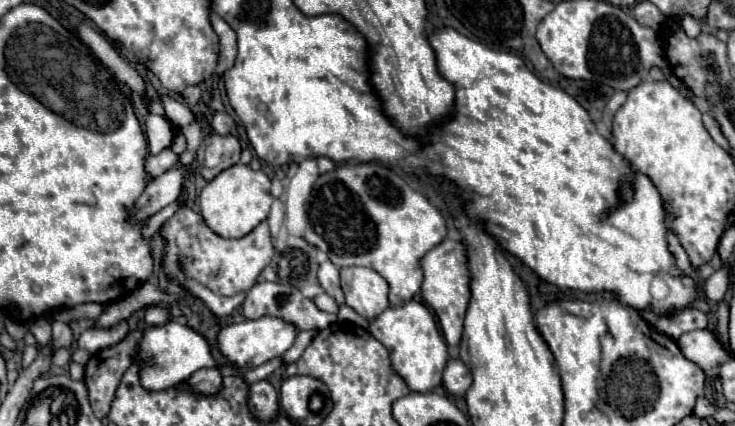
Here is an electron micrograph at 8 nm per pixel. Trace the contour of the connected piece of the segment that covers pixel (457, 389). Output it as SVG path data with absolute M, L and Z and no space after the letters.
M449 360L447 368L443 372L443 384L445 388L455 394L455 396L465 396L465 392L471 388L473 384L473 376L471 370L461 362L461 360Z

